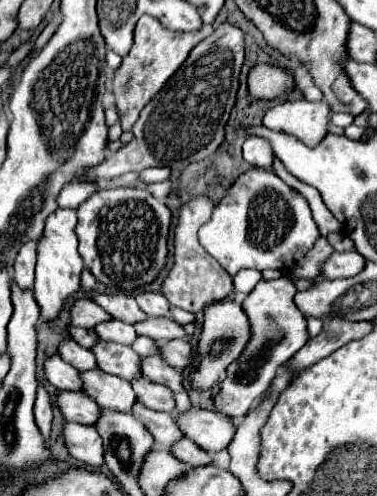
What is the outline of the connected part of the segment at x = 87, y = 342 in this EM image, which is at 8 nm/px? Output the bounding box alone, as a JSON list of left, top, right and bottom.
[68,325,98,349]

